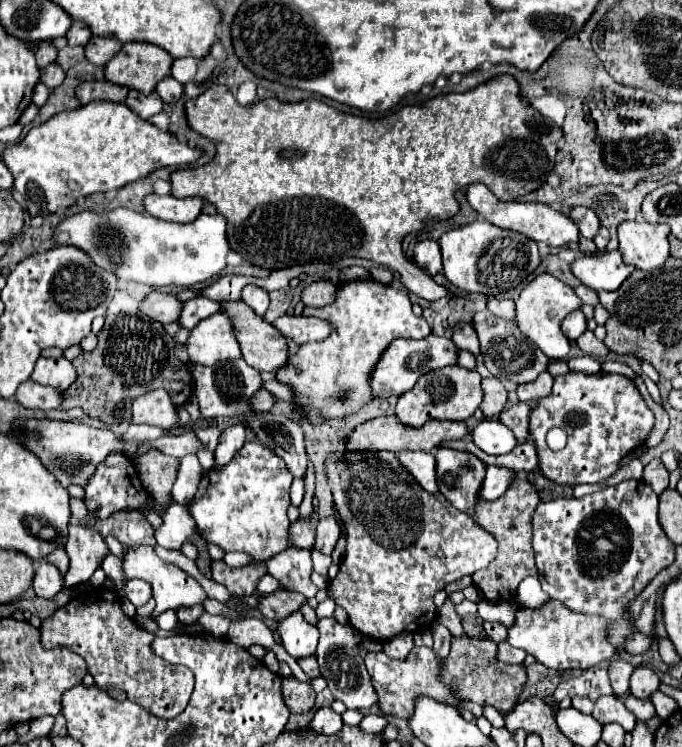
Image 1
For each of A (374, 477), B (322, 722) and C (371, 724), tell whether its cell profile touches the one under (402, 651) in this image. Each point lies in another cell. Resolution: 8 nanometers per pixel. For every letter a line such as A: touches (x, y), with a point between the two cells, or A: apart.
A: touches (398, 634)
B: apart
C: apart

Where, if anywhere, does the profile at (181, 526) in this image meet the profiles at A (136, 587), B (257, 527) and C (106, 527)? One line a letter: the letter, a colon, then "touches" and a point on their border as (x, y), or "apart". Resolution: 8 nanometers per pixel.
A: apart
B: touches (192, 518)
C: touches (154, 537)

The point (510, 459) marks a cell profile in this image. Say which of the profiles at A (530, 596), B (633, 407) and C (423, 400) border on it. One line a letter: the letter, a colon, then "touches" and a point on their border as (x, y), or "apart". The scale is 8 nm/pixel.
A: apart
B: touches (536, 452)
C: apart

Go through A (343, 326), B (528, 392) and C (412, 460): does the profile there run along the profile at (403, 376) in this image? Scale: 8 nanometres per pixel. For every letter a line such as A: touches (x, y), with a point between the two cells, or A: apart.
A: touches (384, 350)
B: apart
C: apart

